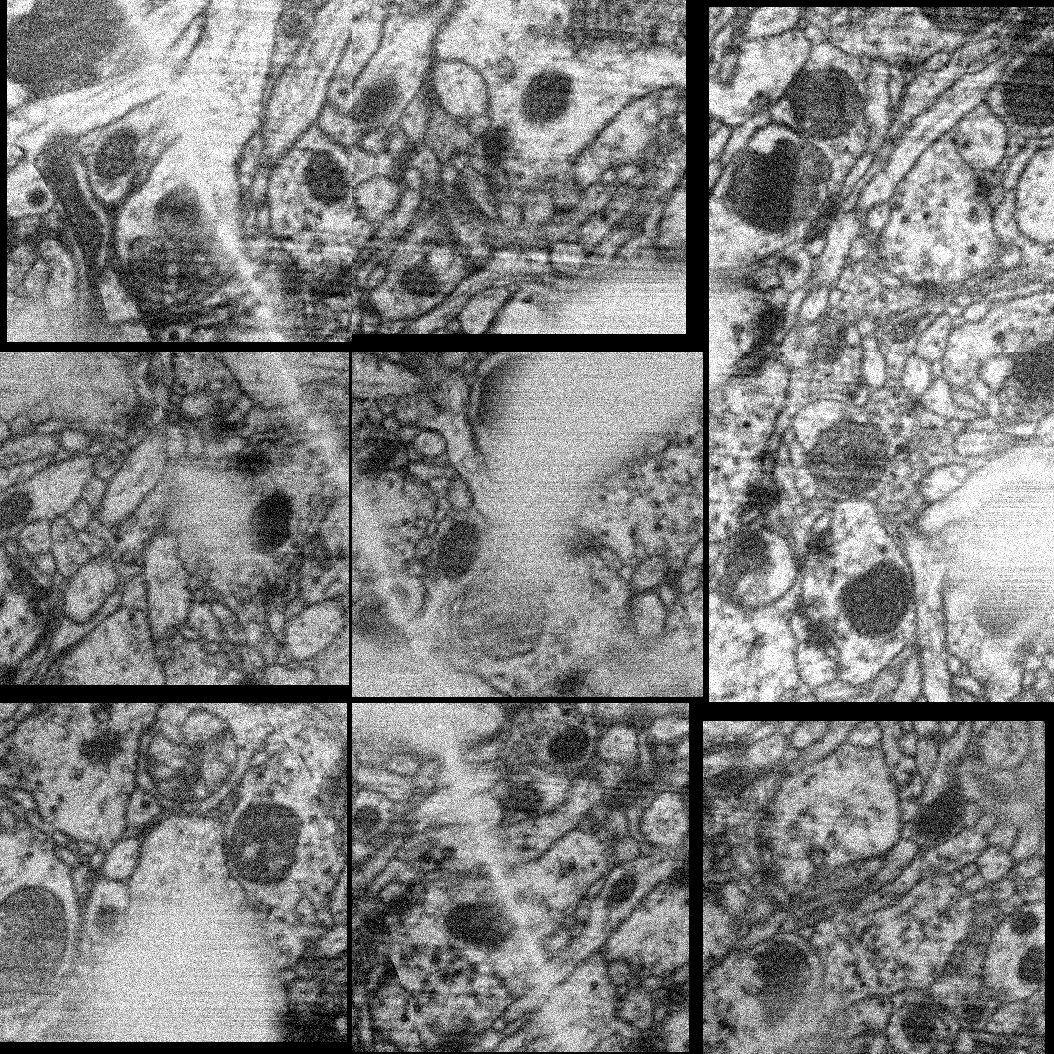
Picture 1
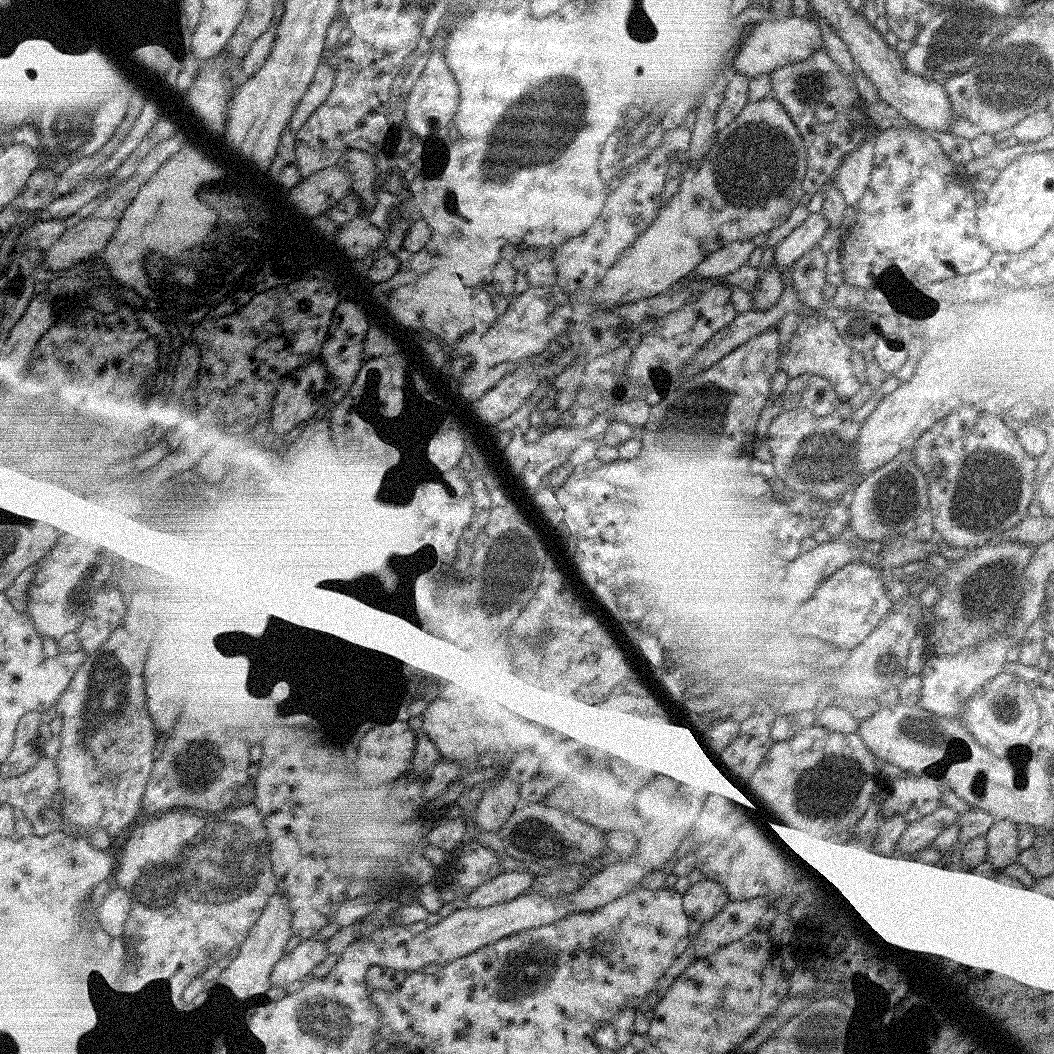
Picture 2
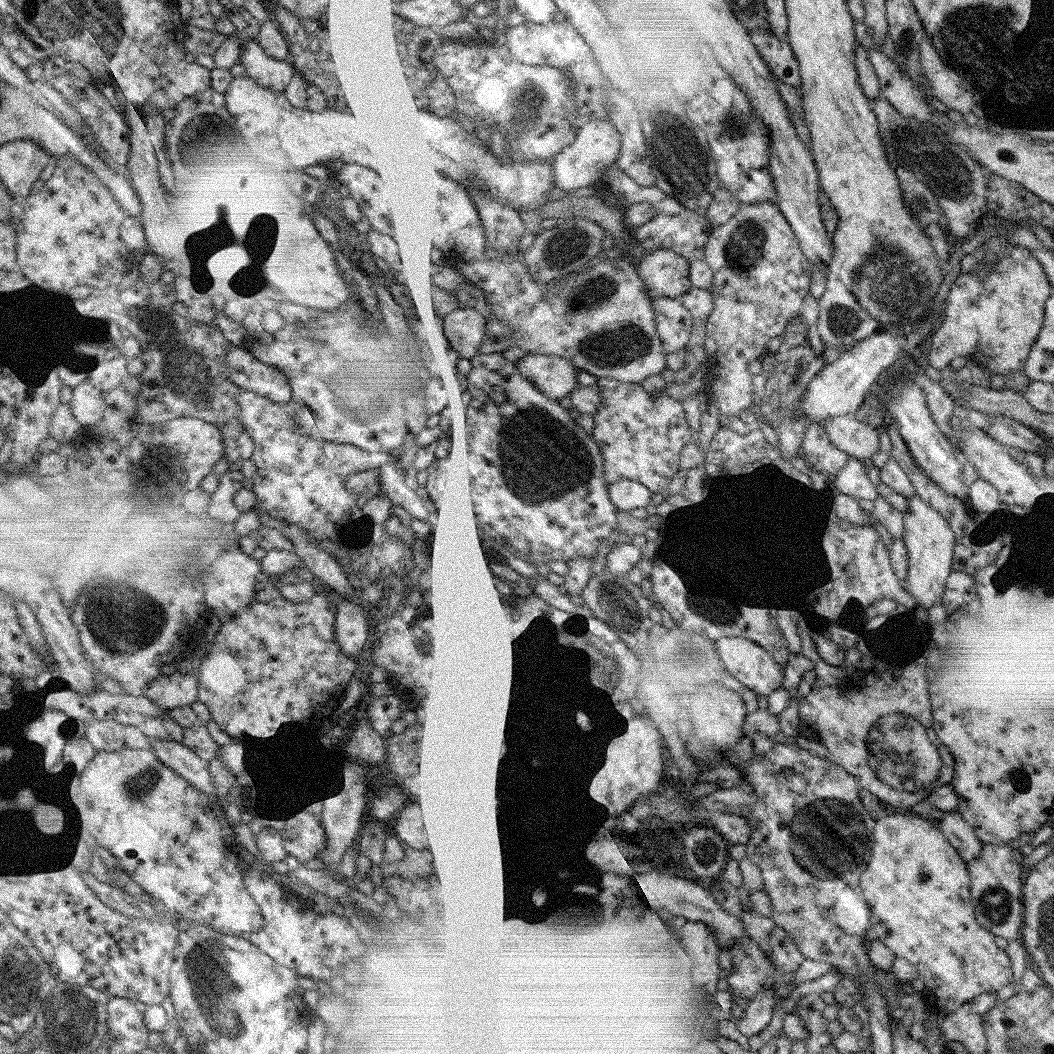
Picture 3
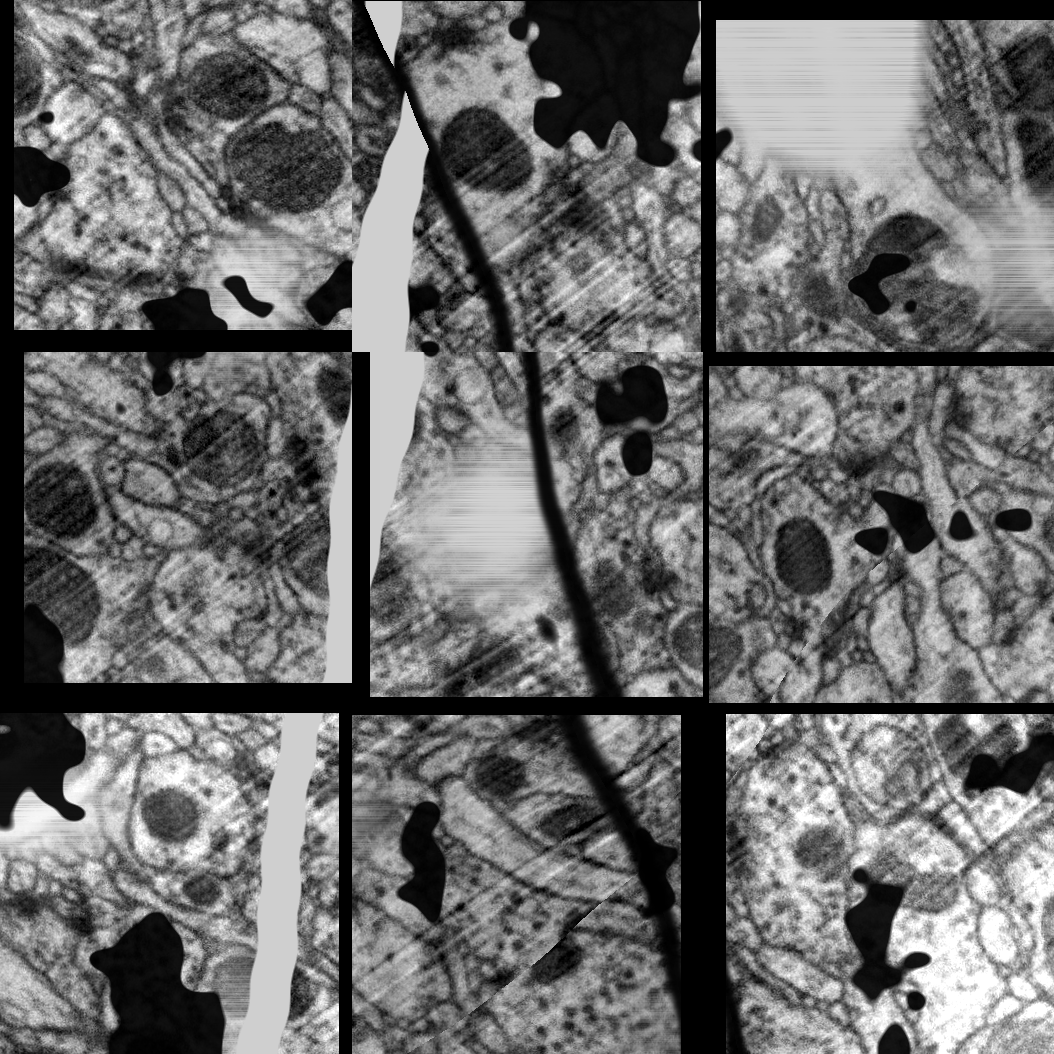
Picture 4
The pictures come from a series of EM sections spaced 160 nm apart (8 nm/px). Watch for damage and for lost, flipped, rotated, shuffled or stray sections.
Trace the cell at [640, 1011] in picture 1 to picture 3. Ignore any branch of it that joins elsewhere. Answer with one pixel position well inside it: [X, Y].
[334, 1011]

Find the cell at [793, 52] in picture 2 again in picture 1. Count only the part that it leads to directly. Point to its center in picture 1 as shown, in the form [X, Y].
[565, 91]

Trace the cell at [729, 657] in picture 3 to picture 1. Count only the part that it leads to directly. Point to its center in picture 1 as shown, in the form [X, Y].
[306, 636]

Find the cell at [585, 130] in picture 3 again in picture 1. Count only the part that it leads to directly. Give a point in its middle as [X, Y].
[463, 92]

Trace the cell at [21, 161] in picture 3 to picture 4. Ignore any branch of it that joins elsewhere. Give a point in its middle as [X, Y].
[71, 110]

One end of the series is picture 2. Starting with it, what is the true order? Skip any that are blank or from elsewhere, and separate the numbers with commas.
2, 4, 1, 3

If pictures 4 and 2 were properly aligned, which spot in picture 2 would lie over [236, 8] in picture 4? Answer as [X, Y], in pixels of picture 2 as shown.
[809, 7]

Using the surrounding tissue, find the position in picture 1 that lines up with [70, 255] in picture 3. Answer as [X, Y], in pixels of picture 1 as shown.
[942, 244]

